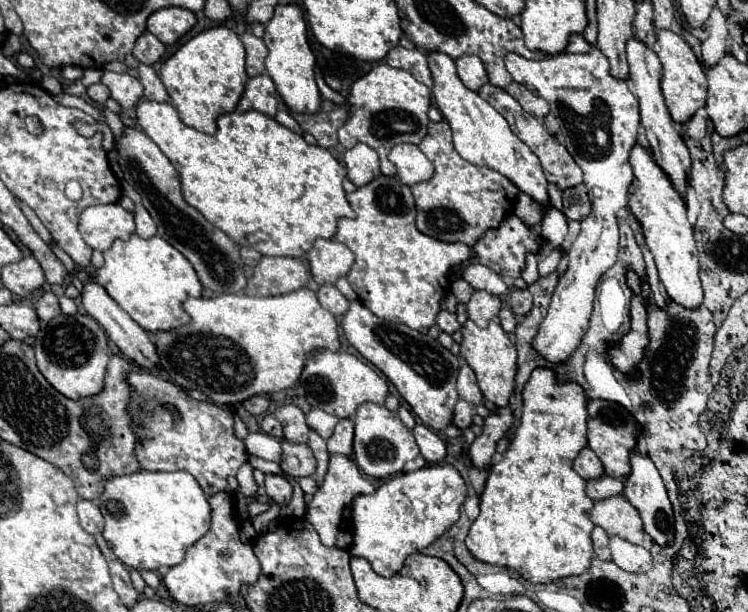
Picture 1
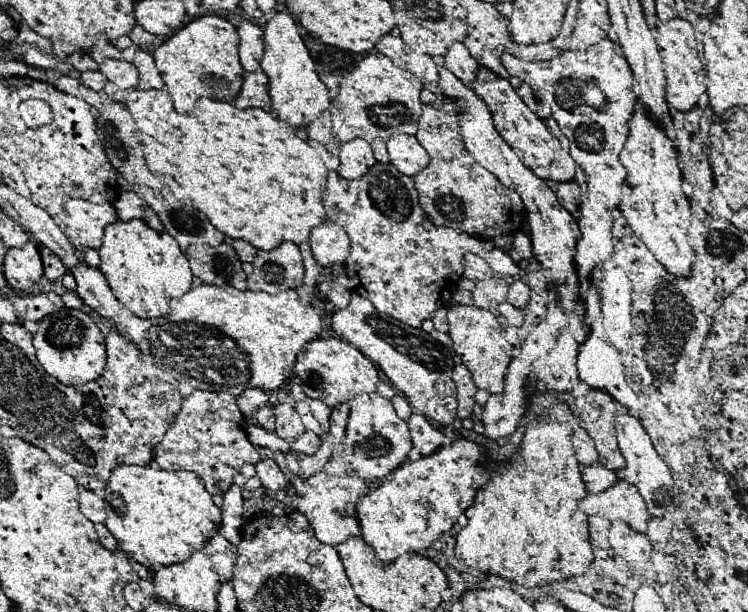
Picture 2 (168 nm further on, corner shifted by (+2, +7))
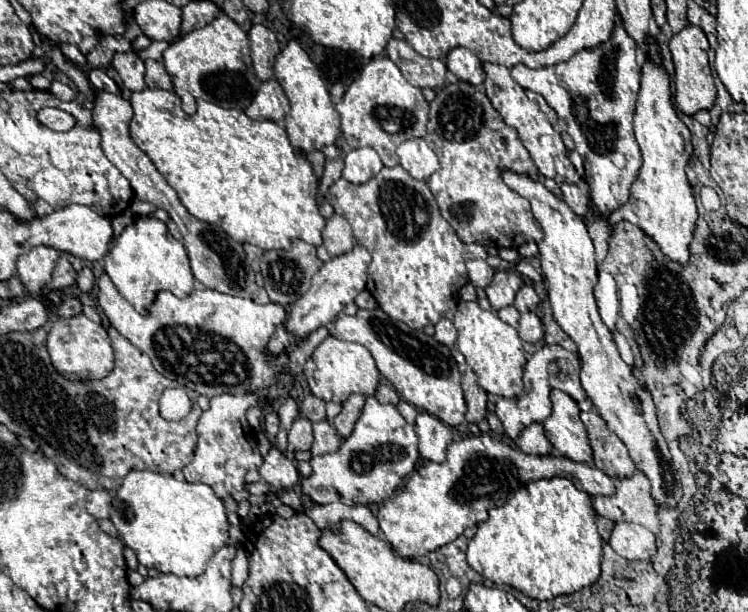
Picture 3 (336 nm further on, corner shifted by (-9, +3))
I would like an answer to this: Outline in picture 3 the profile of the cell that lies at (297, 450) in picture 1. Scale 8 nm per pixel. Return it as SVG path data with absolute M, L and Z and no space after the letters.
M327 420L313 424L313 436L315 436L315 440L311 446L311 454L315 454L315 456L317 454L331 454L341 444L337 430Z

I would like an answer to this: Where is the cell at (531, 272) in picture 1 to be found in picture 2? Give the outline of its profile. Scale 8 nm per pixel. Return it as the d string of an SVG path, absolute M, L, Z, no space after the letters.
M516 234L514 236L514 250L518 252L518 256L522 260L530 260L534 256L534 250L532 250L532 242L526 234Z

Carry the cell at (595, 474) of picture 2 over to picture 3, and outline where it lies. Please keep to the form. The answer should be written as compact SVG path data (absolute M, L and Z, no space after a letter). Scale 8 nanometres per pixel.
M471 436L451 442L443 464L425 462L411 472L403 486L377 512L379 528L401 558L425 556L463 534L467 526L487 520L489 506L501 506L517 488L553 476L573 476L575 486L591 496L613 496L615 482L595 466L557 456L531 456L491 436Z

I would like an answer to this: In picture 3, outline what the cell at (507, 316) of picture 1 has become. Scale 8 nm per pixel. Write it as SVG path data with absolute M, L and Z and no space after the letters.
M525 312L521 314L521 320L519 320L519 336L525 340L525 342L537 342L543 338L543 324L539 320L537 314L533 312Z

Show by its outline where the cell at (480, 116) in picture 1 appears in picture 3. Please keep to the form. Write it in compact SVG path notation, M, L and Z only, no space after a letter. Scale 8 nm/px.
M503 168L501 174L503 182L511 190L515 190L531 202L533 216L545 232L543 240L539 242L541 270L547 280L553 318L565 330L565 334L575 340L579 348L581 386L585 388L601 418L607 422L607 428L613 434L617 434L621 442L627 446L637 470L641 470L649 478L651 496L657 502L657 506L675 508L677 502L683 498L683 486L677 470L667 464L671 462L671 454L657 426L655 404L651 400L651 394L639 384L633 368L629 368L621 360L615 340L607 326L601 322L601 316L597 312L593 296L593 286L597 282L597 262L593 240L589 238L585 222L561 198L549 192L541 180L533 180L527 174L517 174L509 168Z

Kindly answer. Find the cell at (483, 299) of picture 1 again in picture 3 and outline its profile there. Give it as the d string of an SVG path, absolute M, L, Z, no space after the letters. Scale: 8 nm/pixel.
M499 270L493 278L493 282L487 286L487 298L493 306L493 310L501 310L505 306L511 306L515 300L515 294L521 288L521 278L513 270Z

